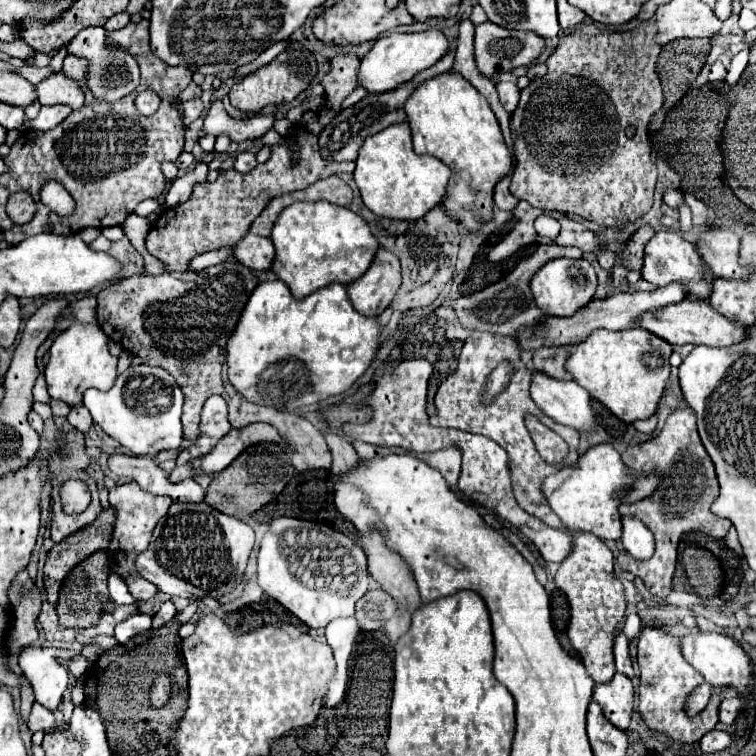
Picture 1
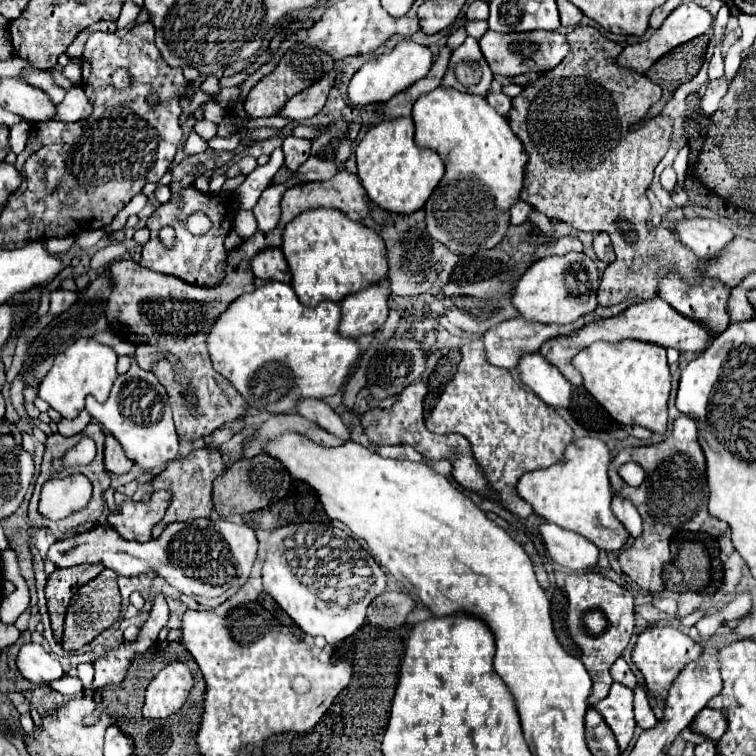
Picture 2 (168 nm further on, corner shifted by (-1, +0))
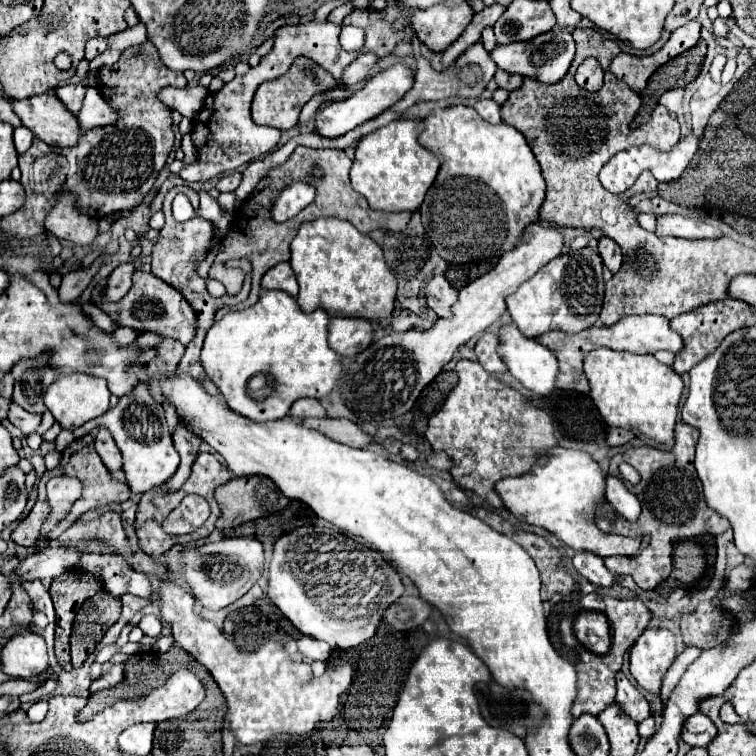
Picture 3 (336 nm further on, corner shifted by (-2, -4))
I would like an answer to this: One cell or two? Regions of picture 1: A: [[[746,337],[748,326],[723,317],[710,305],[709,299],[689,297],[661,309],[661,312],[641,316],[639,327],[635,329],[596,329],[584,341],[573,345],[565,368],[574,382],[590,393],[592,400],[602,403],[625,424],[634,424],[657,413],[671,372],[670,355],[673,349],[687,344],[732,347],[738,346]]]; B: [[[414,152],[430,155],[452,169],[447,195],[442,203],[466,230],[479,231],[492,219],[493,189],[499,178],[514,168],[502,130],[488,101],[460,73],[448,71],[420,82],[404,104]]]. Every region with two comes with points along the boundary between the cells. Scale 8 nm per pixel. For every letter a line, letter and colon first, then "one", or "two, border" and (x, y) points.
A: two, border (639, 327), (642, 326), (654, 332), (675, 347)
B: one

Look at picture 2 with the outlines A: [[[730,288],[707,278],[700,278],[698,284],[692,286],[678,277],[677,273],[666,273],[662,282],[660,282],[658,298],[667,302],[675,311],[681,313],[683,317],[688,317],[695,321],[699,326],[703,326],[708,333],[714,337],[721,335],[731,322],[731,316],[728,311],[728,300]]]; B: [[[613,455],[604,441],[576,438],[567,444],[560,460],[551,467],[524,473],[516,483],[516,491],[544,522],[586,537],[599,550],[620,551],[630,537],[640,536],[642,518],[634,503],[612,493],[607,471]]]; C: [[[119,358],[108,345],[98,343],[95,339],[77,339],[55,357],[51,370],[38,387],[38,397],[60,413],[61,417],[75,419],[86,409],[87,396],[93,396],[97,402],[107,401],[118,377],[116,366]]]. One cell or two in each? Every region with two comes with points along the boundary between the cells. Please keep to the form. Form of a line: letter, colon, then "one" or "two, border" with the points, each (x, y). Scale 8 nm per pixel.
A: one
B: two, border (612, 493), (610, 500), (611, 513), (630, 536)
C: one

